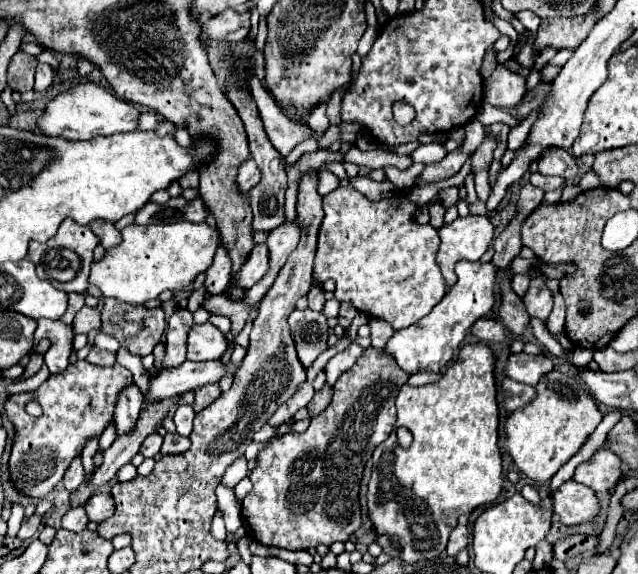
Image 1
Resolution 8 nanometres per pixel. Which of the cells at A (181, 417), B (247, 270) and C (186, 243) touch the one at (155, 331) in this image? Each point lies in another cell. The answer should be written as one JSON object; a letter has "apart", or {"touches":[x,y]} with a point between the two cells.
{"A":"apart","B":"apart","C":{"touches":[123,302]}}

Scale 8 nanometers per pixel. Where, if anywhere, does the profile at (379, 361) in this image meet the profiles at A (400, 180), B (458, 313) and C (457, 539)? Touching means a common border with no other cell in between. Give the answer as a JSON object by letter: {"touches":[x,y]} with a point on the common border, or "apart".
{"A":"apart","B":{"touches":[396,362]},"C":"apart"}

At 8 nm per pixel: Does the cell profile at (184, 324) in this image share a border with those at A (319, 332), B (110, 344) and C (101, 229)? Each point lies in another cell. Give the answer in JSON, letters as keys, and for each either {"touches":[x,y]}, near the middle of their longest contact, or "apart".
{"A":"apart","B":"apart","C":"apart"}

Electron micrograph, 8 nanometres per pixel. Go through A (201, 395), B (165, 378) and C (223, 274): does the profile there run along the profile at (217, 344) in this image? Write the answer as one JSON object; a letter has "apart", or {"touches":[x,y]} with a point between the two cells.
{"A":"apart","B":{"touches":[202,360]},"C":"apart"}

